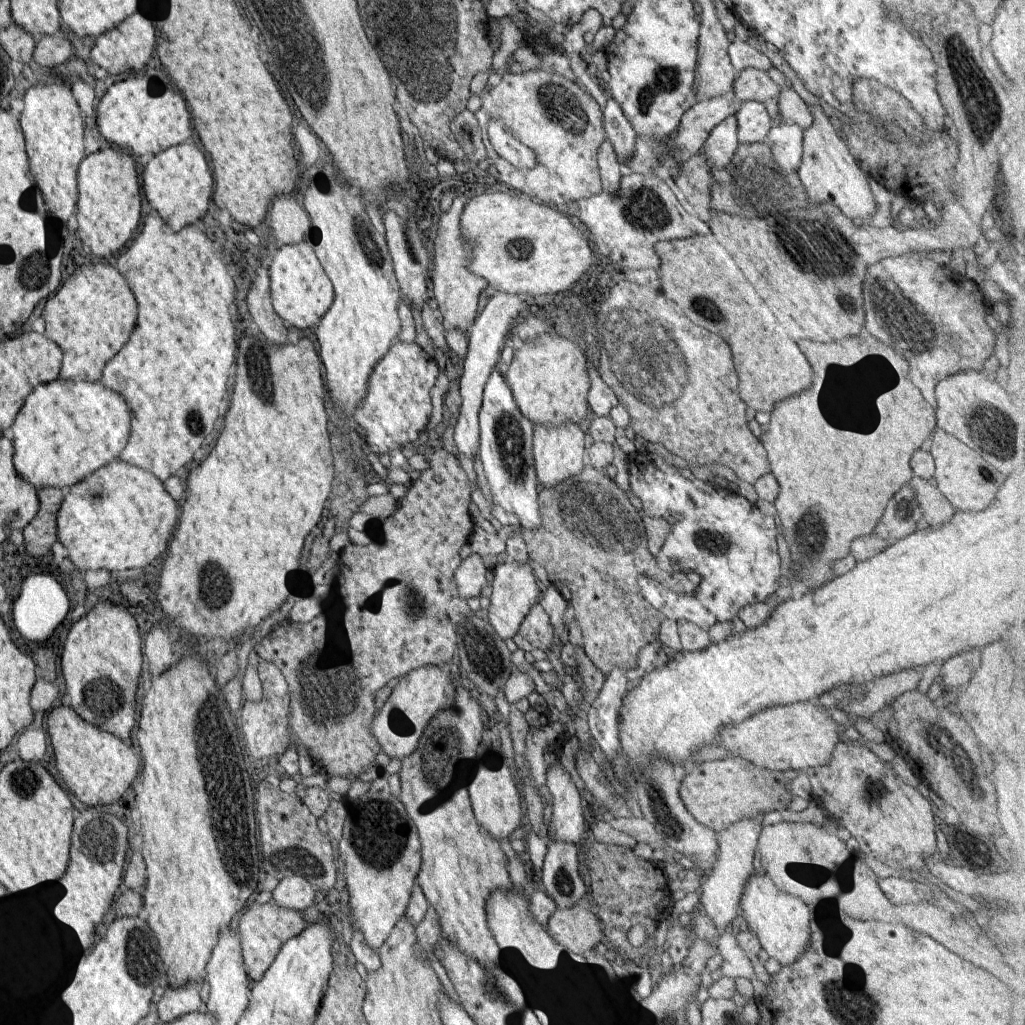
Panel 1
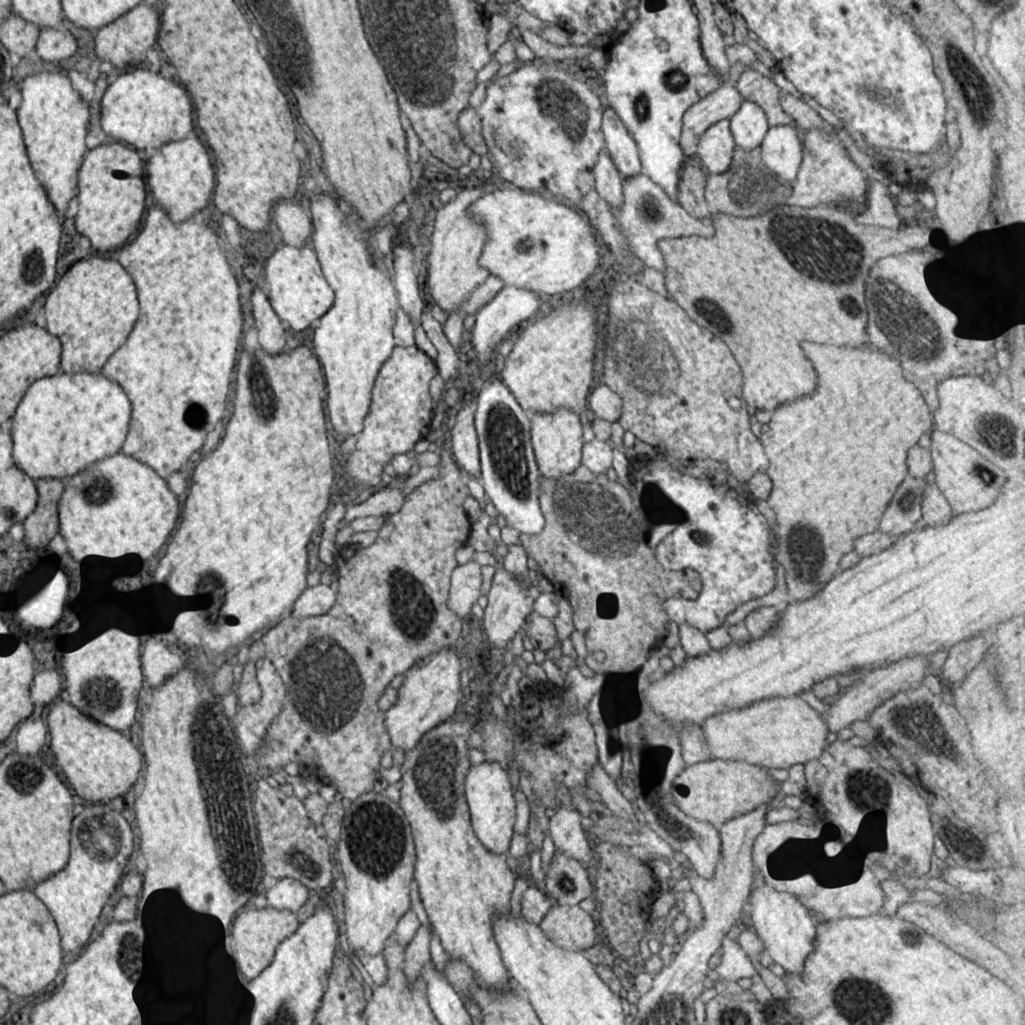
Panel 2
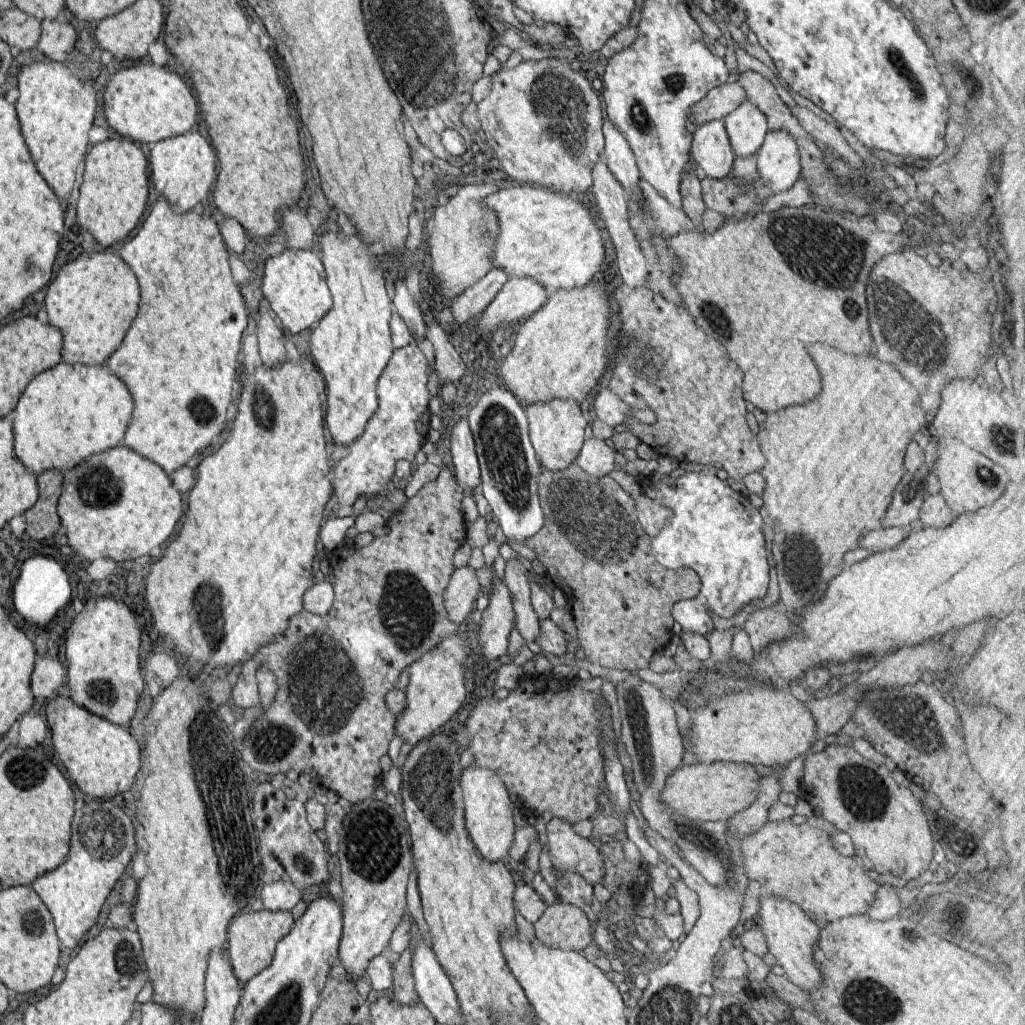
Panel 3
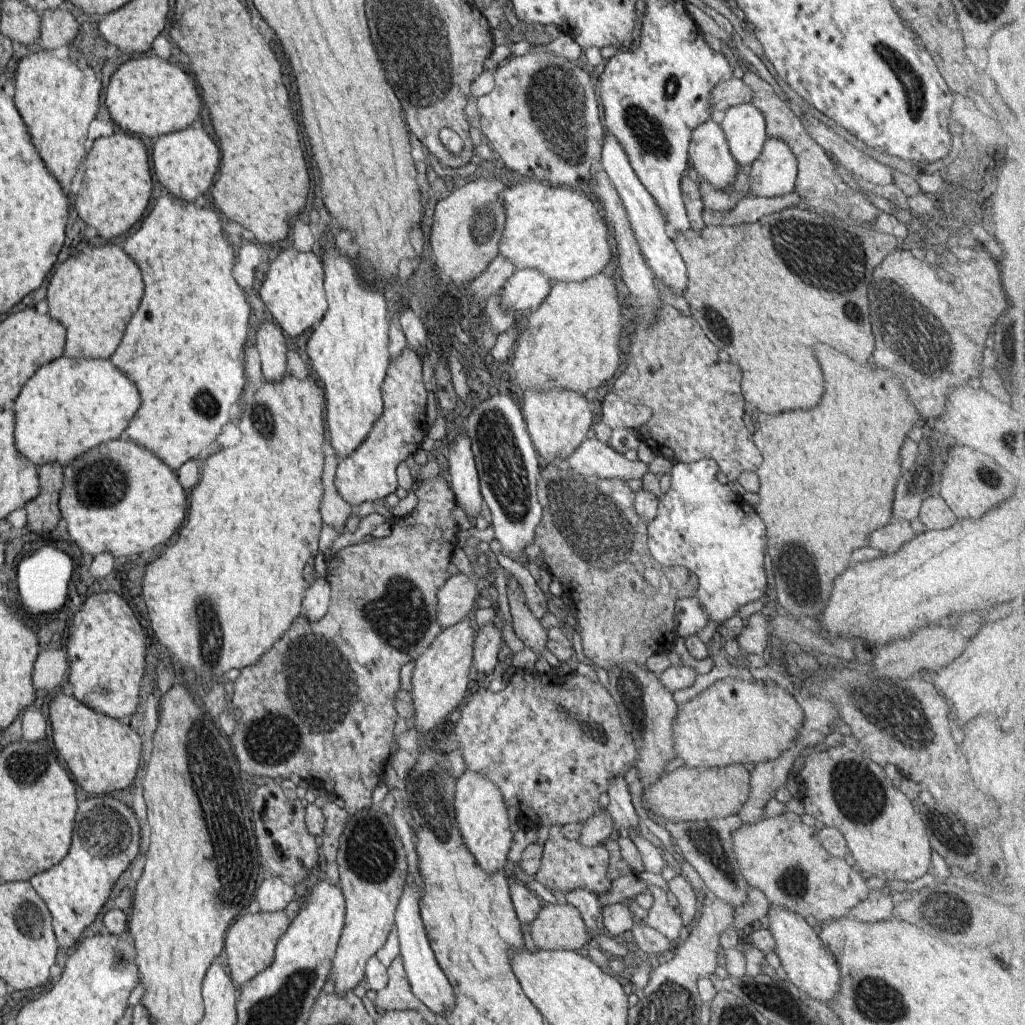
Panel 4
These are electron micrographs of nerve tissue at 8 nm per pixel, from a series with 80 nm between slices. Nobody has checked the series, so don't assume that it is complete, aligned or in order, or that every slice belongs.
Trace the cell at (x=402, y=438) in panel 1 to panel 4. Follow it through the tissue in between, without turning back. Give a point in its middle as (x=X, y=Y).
(x=368, y=473)

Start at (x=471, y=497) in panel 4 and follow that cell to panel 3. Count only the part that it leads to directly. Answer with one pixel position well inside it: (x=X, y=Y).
(x=467, y=469)

